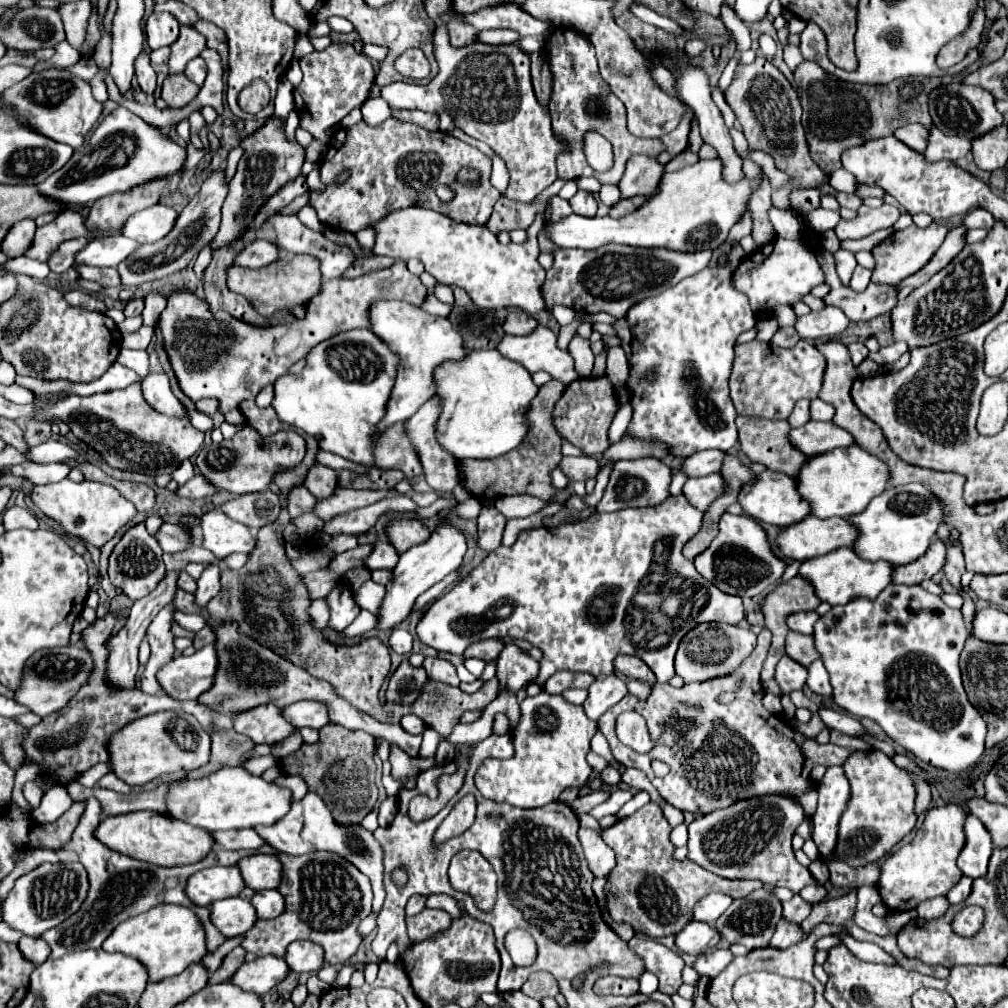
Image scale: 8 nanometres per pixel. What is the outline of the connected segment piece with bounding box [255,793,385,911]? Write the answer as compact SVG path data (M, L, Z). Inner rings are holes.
M307 793L301 801L295 801L291 811L279 819L277 823L269 827L255 827L255 831L275 849L287 853L287 855L305 855L313 851L329 851L337 853L349 863L353 863L363 875L371 879L373 885L373 911L379 911L385 899L385 885L383 885L383 847L379 847L379 841L373 837L371 831L367 831L363 825L341 825L333 819L329 807L323 803L323 799L315 793Z

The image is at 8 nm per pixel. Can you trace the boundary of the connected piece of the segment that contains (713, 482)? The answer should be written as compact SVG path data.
M719 473L707 475L707 477L691 477L685 487L683 493L687 495L687 499L701 511L707 511L707 507L719 499L719 495L723 495L725 491L725 479Z

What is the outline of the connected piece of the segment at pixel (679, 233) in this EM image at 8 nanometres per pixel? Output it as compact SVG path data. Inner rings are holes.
M719 159L709 161L697 161L695 165L685 167L677 173L667 173L661 179L661 193L651 197L643 207L639 207L635 213L625 215L621 219L611 217L581 217L581 215L569 215L559 221L545 221L545 233L547 239L557 247L581 247L581 249L599 249L607 243L623 243L633 247L669 247L677 251L703 251L703 249L717 249L725 243L729 229L743 217L747 211L747 203L753 195L753 191L759 189L759 179L743 177L739 183L727 183L723 179L723 163Z

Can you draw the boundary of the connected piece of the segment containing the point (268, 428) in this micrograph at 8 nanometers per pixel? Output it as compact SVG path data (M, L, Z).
M247 401L247 403L241 403L239 409L243 411L243 415L247 417L249 425L255 427L263 437L267 435L273 435L275 431L283 429L283 423L279 423L279 417L275 415L275 409L269 407L269 409L259 409L255 405L255 401Z

